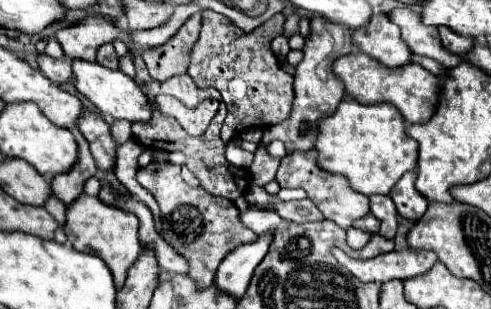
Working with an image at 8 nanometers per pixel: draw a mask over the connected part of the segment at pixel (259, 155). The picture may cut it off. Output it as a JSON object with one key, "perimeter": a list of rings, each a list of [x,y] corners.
{"perimeter":[[[259,146],[257,152],[255,152],[255,160],[253,160],[253,164],[249,166],[251,182],[257,184],[257,186],[265,186],[267,182],[275,180],[279,162],[281,162],[279,158],[273,158],[273,156],[267,152],[267,146]]]}

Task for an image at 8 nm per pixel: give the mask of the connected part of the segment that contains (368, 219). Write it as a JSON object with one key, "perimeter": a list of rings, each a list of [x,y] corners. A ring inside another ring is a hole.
{"perimeter":[[[367,214],[367,216],[363,216],[361,220],[357,220],[353,226],[355,228],[361,228],[361,230],[365,230],[365,232],[369,232],[369,234],[375,234],[377,232],[377,228],[379,228],[379,220],[373,216],[373,214]]]}

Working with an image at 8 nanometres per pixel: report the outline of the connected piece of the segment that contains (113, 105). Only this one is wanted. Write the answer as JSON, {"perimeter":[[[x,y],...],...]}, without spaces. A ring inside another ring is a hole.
{"perimeter":[[[73,60],[73,74],[75,74],[75,88],[101,112],[109,114],[115,120],[129,120],[129,122],[149,122],[151,120],[151,104],[141,88],[135,84],[131,76],[125,76],[121,70],[103,68],[97,62]]]}

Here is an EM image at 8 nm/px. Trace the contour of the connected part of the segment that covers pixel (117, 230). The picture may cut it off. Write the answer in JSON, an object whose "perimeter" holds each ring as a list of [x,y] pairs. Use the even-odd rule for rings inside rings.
{"perimeter":[[[83,194],[79,200],[75,200],[67,208],[67,224],[65,224],[63,230],[65,230],[69,242],[73,244],[75,250],[91,252],[91,254],[105,260],[105,264],[113,272],[117,288],[121,290],[123,284],[125,284],[125,278],[127,278],[127,270],[131,268],[131,264],[137,260],[137,256],[141,252],[139,218],[135,214],[123,212],[115,206],[109,206],[95,196]]]}

